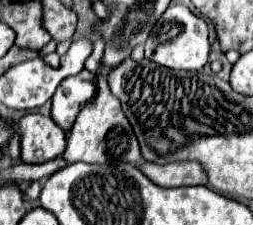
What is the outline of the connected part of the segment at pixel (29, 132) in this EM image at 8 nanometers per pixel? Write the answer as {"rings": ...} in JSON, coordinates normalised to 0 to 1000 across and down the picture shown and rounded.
{"rings":[[[115,502],[75,538],[83,707],[99,724],[178,724],[249,689],[265,618],[202,520]]]}

